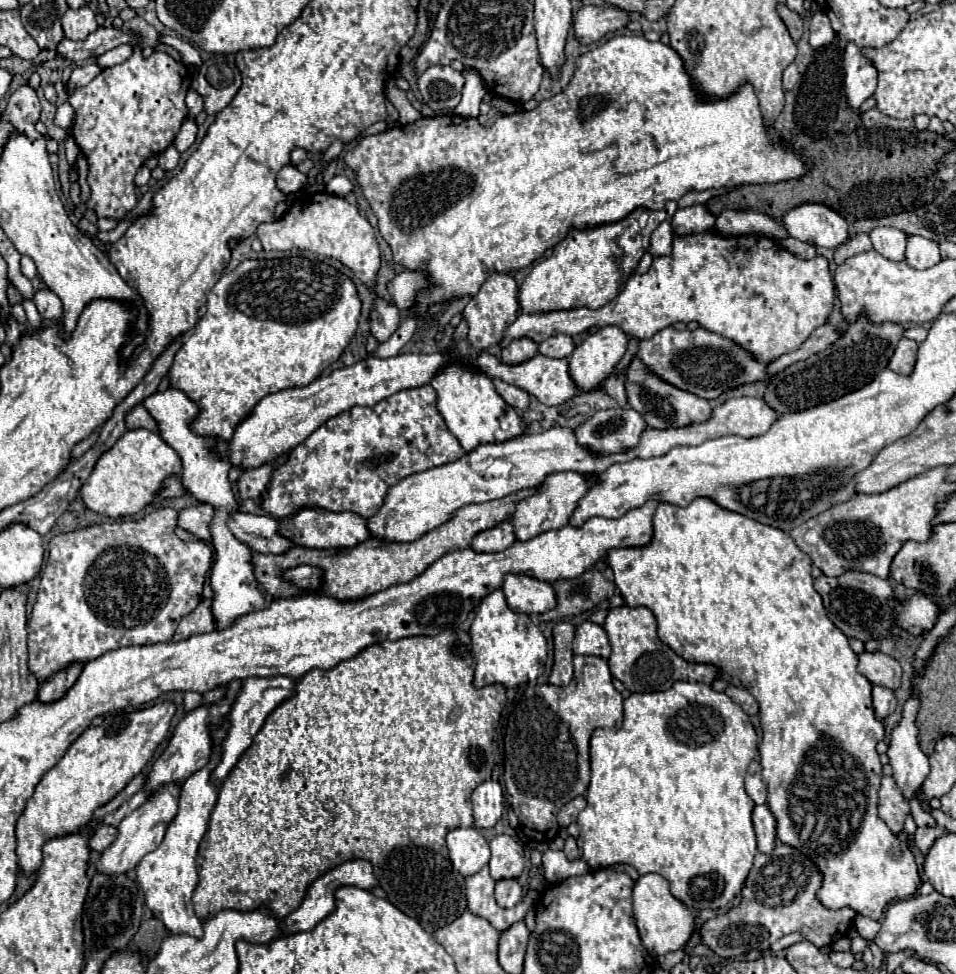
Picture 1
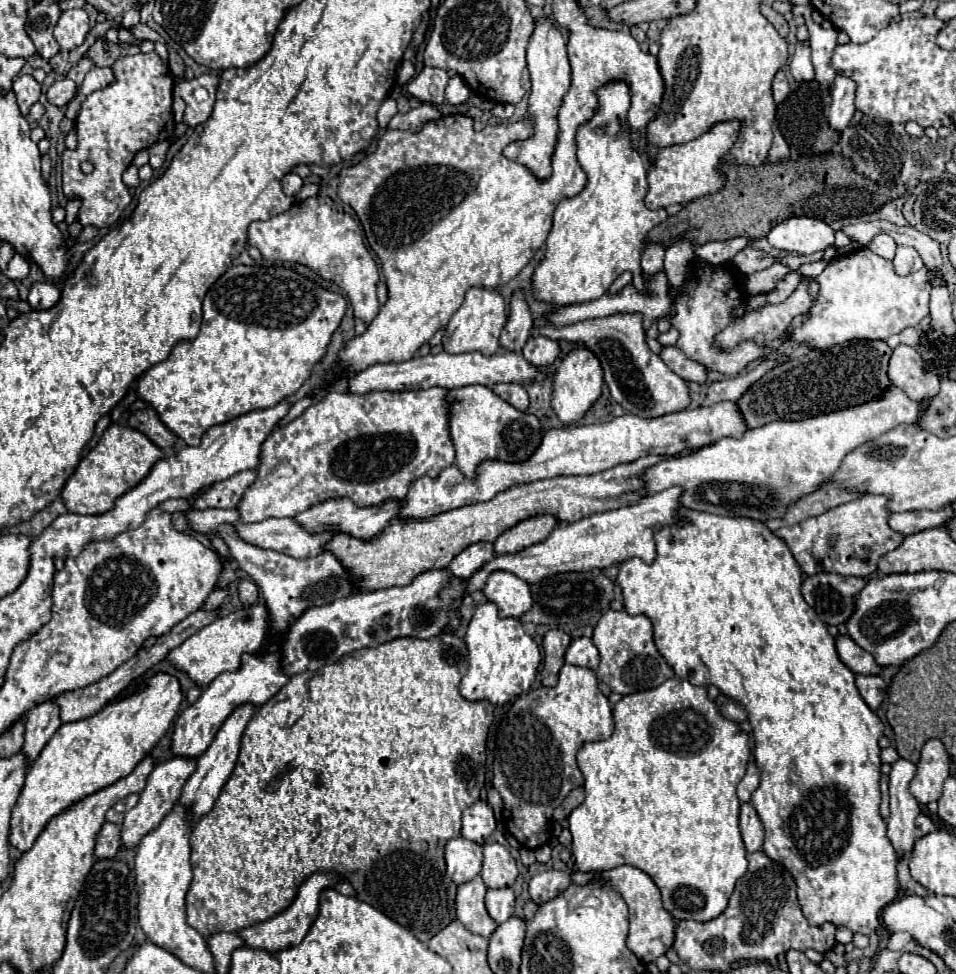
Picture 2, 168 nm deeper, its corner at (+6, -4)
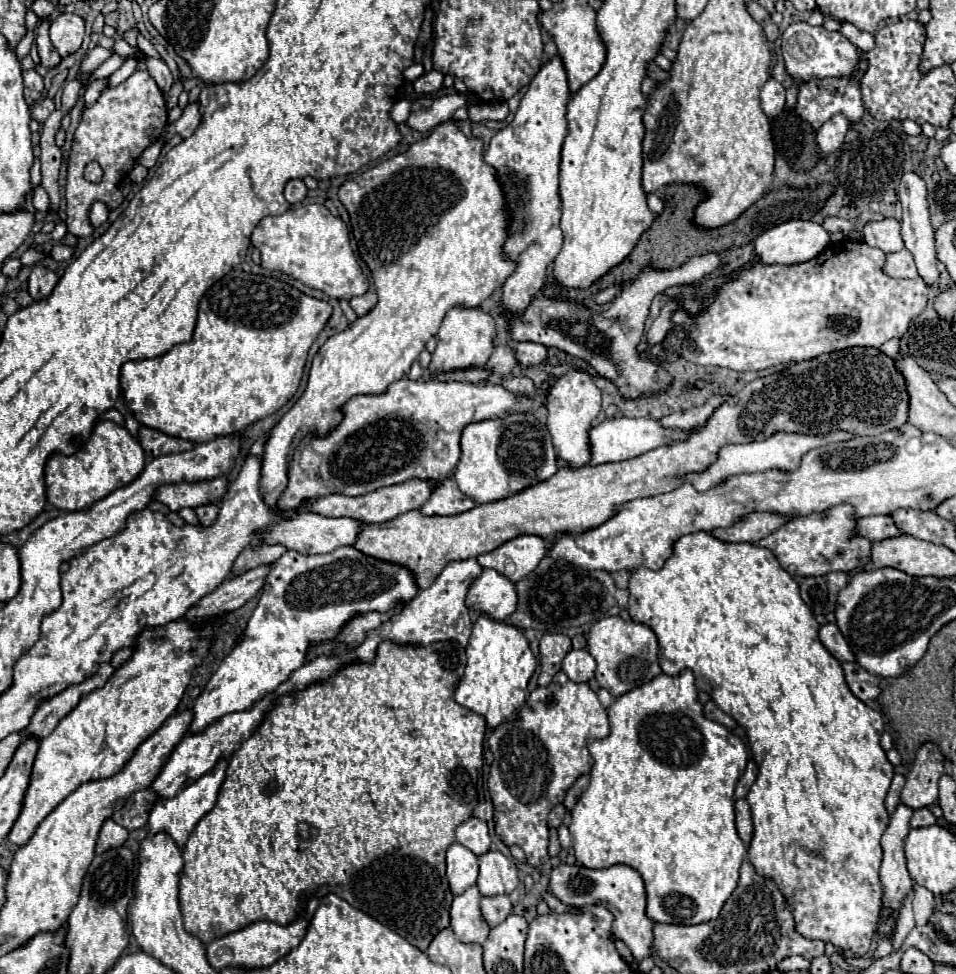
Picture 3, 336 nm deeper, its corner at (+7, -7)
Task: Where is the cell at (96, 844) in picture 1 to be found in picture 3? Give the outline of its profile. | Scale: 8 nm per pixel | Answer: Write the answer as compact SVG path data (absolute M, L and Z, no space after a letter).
M106 820L102 824L102 830L100 830L100 836L98 836L96 854L104 854L110 848L124 846L126 840L128 840L128 830L122 828L120 824L116 824L114 820Z

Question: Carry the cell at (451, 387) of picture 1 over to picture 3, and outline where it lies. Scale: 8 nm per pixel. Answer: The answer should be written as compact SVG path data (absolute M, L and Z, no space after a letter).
M512 412L492 420L472 422L462 430L460 446L462 456L454 480L466 496L476 500L476 504L512 496L532 484L548 480L558 470L548 428L528 412Z

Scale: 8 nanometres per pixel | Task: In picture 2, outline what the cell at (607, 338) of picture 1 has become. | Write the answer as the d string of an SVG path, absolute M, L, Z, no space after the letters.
M579 347L571 351L557 367L557 373L553 377L553 395L551 395L551 407L557 413L559 421L563 425L571 425L579 421L591 405L601 397L601 387L603 387L603 369L601 363L587 351L585 347Z

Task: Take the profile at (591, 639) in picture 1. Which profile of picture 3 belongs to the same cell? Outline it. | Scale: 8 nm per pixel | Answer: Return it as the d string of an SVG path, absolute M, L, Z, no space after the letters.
M570 650L562 660L562 670L572 682L588 682L594 678L596 662L588 650Z

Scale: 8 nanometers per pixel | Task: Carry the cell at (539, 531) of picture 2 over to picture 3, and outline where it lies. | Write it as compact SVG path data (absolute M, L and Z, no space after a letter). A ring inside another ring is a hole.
M522 534L518 538L504 542L502 546L498 546L492 552L480 554L478 562L484 568L494 568L496 572L504 574L512 582L518 582L526 574L530 574L544 556L546 556L546 540L536 534ZM508 560L512 560L512 564L516 568L512 568L512 570L504 568L504 564Z

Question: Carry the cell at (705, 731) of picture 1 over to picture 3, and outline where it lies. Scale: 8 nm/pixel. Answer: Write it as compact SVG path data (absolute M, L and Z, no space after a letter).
M684 670L678 678L660 674L654 680L646 682L644 686L622 694L608 708L608 720L610 720L608 738L598 740L598 742L593 742L588 746L590 756L592 756L590 786L572 810L570 834L572 834L572 840L574 840L572 848L574 848L576 860L586 868L608 868L608 866L614 866L614 864L626 864L626 866L632 866L634 870L638 870L640 876L644 878L646 894L648 894L646 914L654 922L694 926L694 924L716 920L722 906L724 906L724 902L730 898L730 894L734 892L734 888L738 884L740 864L742 864L744 854L746 854L746 846L738 838L738 832L736 832L736 826L734 826L734 800L732 800L734 798L734 786L736 786L738 778L742 776L742 770L746 768L746 762L748 762L748 752L746 752L744 742L738 736L734 736L730 730L726 730L722 724L716 724L716 722L712 722L704 716L702 704L698 702L696 682L694 682L694 676L692 676L690 670Z

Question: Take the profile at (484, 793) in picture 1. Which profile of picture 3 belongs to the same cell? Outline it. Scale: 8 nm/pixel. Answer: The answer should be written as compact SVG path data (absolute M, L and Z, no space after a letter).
M468 818L456 828L456 840L472 850L476 856L484 854L490 850L490 834L488 834L488 824L480 818Z

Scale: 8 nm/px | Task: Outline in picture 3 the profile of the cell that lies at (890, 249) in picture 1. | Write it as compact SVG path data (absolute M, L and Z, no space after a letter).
M886 218L880 222L868 222L862 232L864 232L868 246L880 248L886 254L892 254L904 248L904 242L900 238L900 222L894 218Z

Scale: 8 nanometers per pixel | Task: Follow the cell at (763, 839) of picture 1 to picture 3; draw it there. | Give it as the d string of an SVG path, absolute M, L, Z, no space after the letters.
M738 800L736 802L736 830L738 836L742 838L742 842L746 846L750 846L750 838L752 838L752 814L750 814L750 806L746 800Z

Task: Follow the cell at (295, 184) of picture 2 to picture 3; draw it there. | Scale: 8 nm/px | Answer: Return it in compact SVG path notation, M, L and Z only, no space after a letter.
M290 180L290 182L286 184L286 188L284 188L284 196L286 196L286 200L288 200L290 204L302 202L304 196L306 196L306 186L304 186L304 182L302 182L302 180Z

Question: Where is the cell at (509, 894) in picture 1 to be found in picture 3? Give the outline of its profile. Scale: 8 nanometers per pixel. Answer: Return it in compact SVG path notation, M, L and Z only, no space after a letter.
M506 894L504 896L484 896L480 908L490 928L494 928L508 918L508 914L512 912L512 902L510 902L510 896Z

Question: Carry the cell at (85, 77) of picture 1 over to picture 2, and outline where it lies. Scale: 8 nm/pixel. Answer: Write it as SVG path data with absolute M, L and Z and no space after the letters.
M61 79L61 81L55 81L49 89L47 89L47 99L49 103L57 105L57 107L65 107L73 97L75 97L75 83L71 79Z

